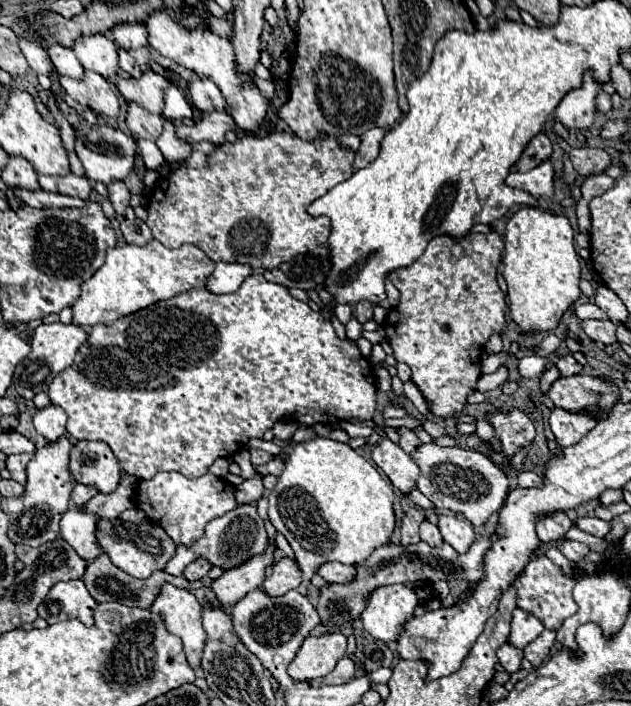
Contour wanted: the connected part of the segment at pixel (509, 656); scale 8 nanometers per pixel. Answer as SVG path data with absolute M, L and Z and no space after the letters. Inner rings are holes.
M505 643L497 649L497 657L499 657L499 663L503 665L503 669L507 673L515 673L521 669L521 659L523 659L523 651L521 649L515 649L513 645Z

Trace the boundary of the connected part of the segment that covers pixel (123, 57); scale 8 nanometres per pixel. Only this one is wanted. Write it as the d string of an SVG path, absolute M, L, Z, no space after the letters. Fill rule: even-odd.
M125 49L119 51L119 69L121 69L123 73L127 73L129 77L133 77L133 79L141 77L141 69L139 69L139 65L137 65L135 59L131 57L131 53L125 51Z

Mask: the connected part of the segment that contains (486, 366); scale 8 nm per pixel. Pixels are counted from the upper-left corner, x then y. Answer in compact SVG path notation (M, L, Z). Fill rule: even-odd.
M501 353L499 355L494 355L483 359L480 362L480 369L482 374L490 374L497 371L498 367L506 362L506 354Z

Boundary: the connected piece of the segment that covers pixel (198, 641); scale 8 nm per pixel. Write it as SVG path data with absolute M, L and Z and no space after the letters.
M171 583L161 587L159 597L155 599L153 613L159 613L165 621L165 629L177 635L183 641L183 651L193 669L199 667L203 647L205 647L205 631L201 625L201 605L191 591L177 589Z

